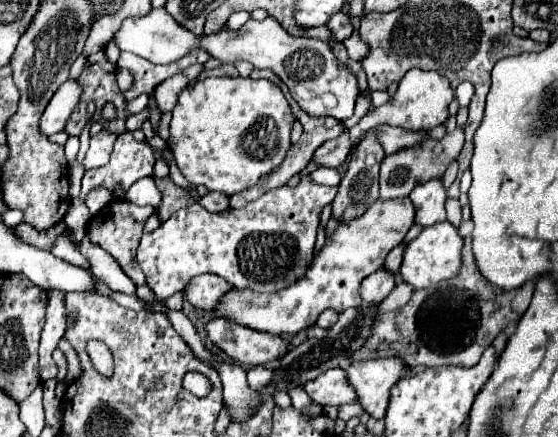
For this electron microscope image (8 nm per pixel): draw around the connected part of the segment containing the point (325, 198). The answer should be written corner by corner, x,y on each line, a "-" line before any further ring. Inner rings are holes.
303,177
297,187
283,185
271,189
269,193
265,193
263,197
259,197
257,201
249,203
243,209
225,209
221,213
211,213
203,209
199,203
193,203
173,213
165,223
161,223
159,229
145,233
141,237
137,249
137,261
147,277
147,285
161,299
167,299
169,295
183,291
185,283
189,283
191,277
203,273
215,273
227,279
235,289
251,289
255,293
277,293
281,289
287,289
305,275
307,265
313,259
319,215
323,207
333,201
335,193
337,187
317,185
311,183
307,177

